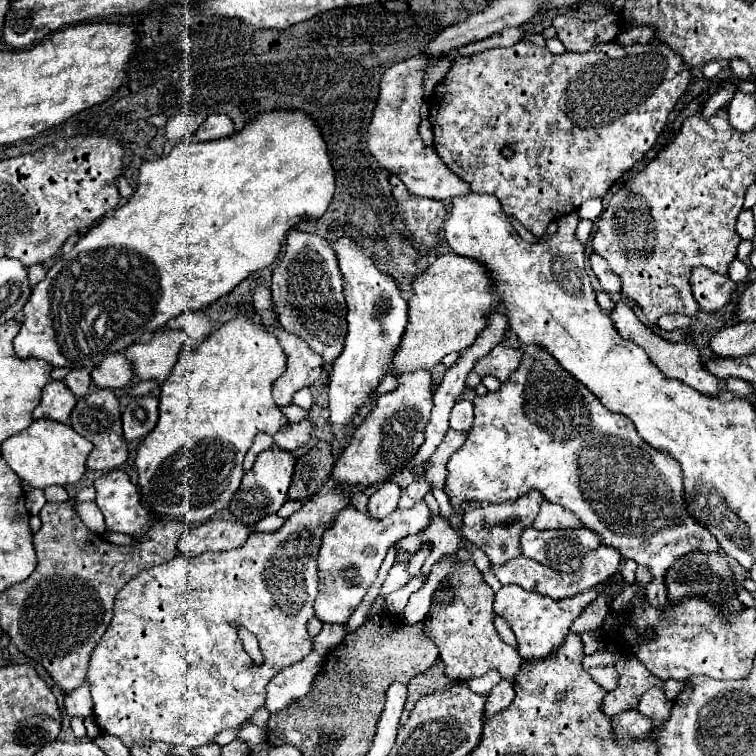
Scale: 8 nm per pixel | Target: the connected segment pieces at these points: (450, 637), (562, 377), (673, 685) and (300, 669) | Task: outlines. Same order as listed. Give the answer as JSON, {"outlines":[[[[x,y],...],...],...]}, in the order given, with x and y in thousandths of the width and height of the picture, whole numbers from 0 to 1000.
{"outlines":[[[[608,726],[603,734],[608,737],[608,742],[614,742],[606,758],[598,758],[598,763],[593,763],[593,771],[603,779],[603,795],[598,803],[569,806],[561,824],[563,840],[569,840],[577,848],[582,858],[582,872],[587,874],[595,898],[619,901],[656,885],[664,898],[680,901],[693,872],[685,866],[680,856],[675,856],[661,845],[653,829],[653,808],[651,808],[653,782],[638,766],[638,758],[630,753],[624,734],[619,729]]],[[[690,456],[690,478],[688,478],[688,485],[672,499],[669,507],[661,509],[659,517],[653,520],[646,520],[643,525],[630,525],[627,528],[627,562],[624,567],[619,570],[619,578],[614,583],[614,589],[595,604],[590,620],[593,620],[593,631],[590,631],[590,642],[587,642],[587,649],[595,660],[595,668],[601,676],[611,676],[611,668],[614,665],[635,665],[635,663],[646,663],[646,665],[669,665],[669,663],[683,663],[693,653],[704,649],[704,647],[712,647],[728,665],[738,665],[743,668],[746,673],[754,673],[767,689],[772,697],[783,700],[786,705],[794,708],[796,718],[799,721],[807,721],[807,724],[815,724],[820,726],[823,737],[825,739],[839,739],[844,747],[857,747],[862,753],[862,771],[857,774],[854,779],[854,792],[862,803],[868,806],[886,806],[886,795],[884,795],[884,782],[878,779],[878,758],[881,753],[899,737],[899,734],[910,734],[915,729],[931,729],[931,731],[947,731],[950,729],[950,716],[947,710],[942,710],[934,700],[926,700],[926,694],[921,694],[921,689],[915,689],[915,684],[910,681],[907,676],[907,668],[905,668],[905,657],[902,657],[902,631],[899,631],[899,615],[894,615],[894,610],[889,610],[889,604],[881,604],[881,599],[873,599],[868,594],[862,594],[854,583],[849,583],[841,573],[841,565],[836,562],[836,557],[825,549],[817,549],[817,546],[810,546],[804,544],[794,528],[780,520],[767,504],[762,504],[749,488],[741,485],[741,480],[714,456]]],[[[828,861],[817,872],[815,885],[820,890],[817,909],[799,922],[799,933],[796,933],[796,938],[802,940],[804,948],[812,948],[815,943],[825,940],[825,938],[841,935],[849,917],[854,917],[865,906],[878,909],[881,922],[889,927],[897,922],[899,911],[905,909],[905,903],[899,903],[899,901],[873,901],[854,885],[854,880],[849,874],[844,874],[836,864],[831,866]]],[[[413,861],[399,874],[384,880],[381,885],[373,885],[354,903],[354,922],[349,935],[357,943],[365,943],[378,938],[386,927],[402,925],[415,911],[415,901],[423,890],[423,874],[426,874],[426,866]]]]}

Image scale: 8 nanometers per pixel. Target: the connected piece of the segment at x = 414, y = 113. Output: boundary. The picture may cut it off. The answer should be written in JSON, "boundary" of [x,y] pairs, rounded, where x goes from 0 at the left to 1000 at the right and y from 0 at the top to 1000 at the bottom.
{"boundary":[[[550,73],[511,91],[503,104],[503,123],[487,168],[487,200],[497,208],[503,221],[526,231],[542,255],[566,263],[593,266],[608,255],[619,255],[622,245],[603,234],[579,208],[574,197],[566,197],[556,181],[556,139],[558,139],[558,99],[569,75]]]}

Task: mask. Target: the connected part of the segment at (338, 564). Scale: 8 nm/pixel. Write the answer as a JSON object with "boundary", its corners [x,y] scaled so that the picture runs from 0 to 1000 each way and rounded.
{"boundary":[[[556,663],[545,673],[524,673],[505,689],[487,684],[474,676],[468,668],[455,671],[439,697],[429,702],[423,731],[421,731],[421,763],[423,763],[423,787],[415,795],[418,816],[429,824],[455,824],[468,811],[487,776],[500,761],[500,753],[516,726],[526,713],[537,708],[558,705],[571,689],[569,671]]]}

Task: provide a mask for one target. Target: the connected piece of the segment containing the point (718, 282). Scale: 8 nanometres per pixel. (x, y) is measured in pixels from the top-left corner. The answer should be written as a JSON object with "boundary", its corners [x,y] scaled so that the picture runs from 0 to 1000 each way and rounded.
{"boundary":[[[921,353],[915,358],[913,377],[926,409],[939,417],[955,411],[974,385],[974,374],[963,364],[950,364],[931,353]]]}

